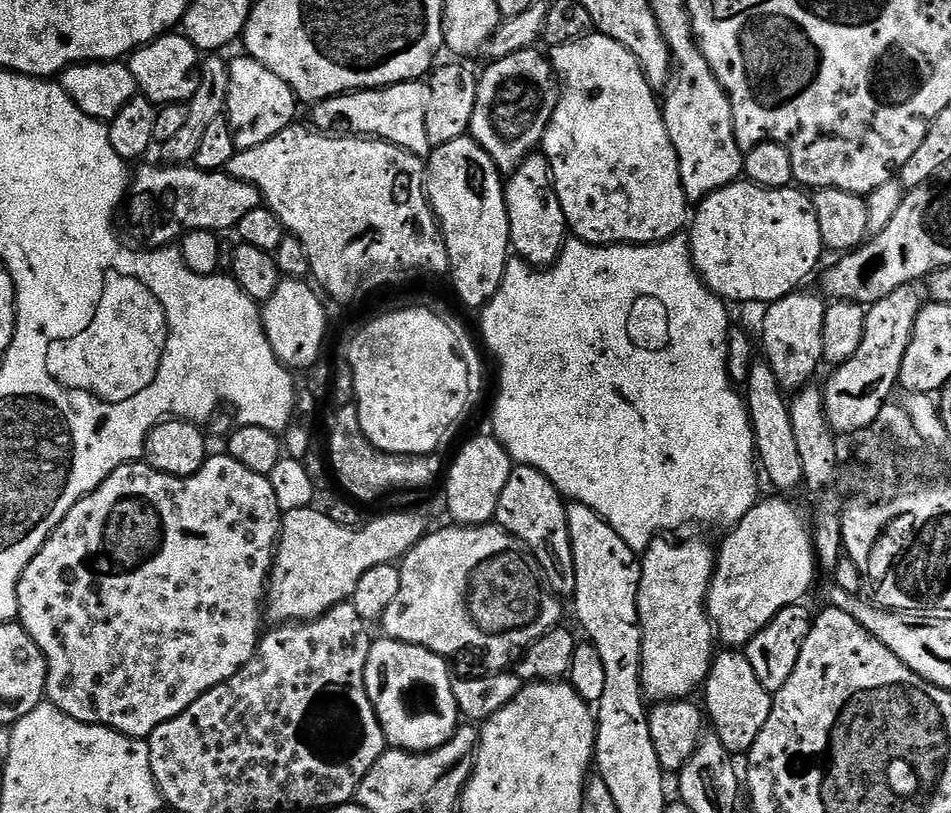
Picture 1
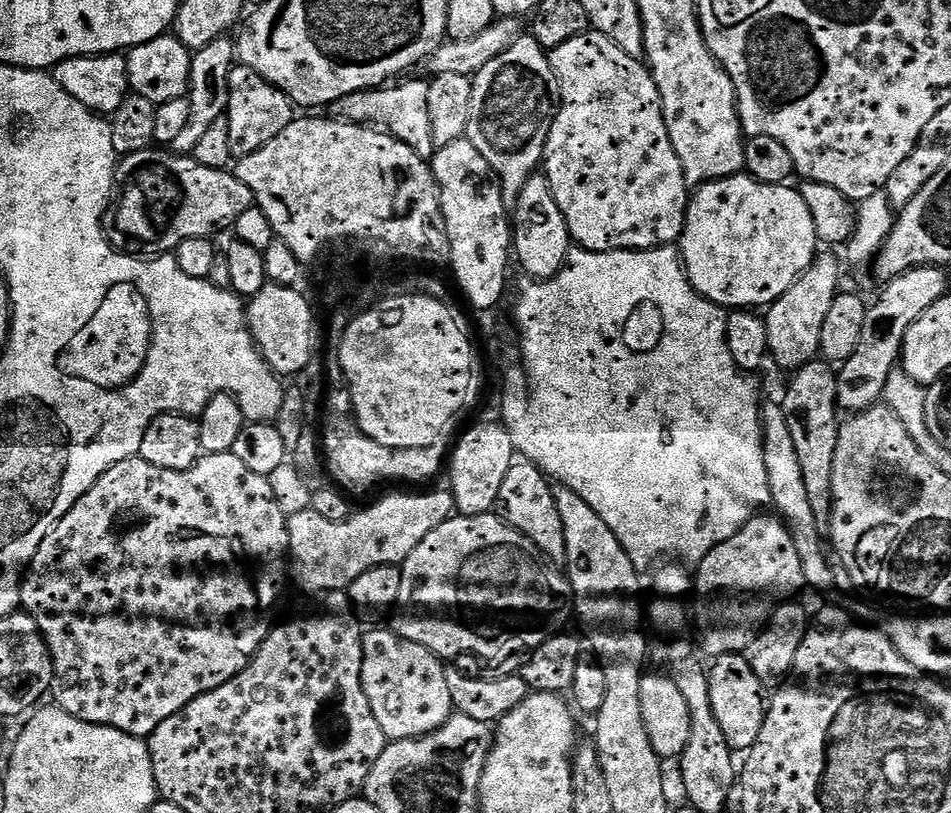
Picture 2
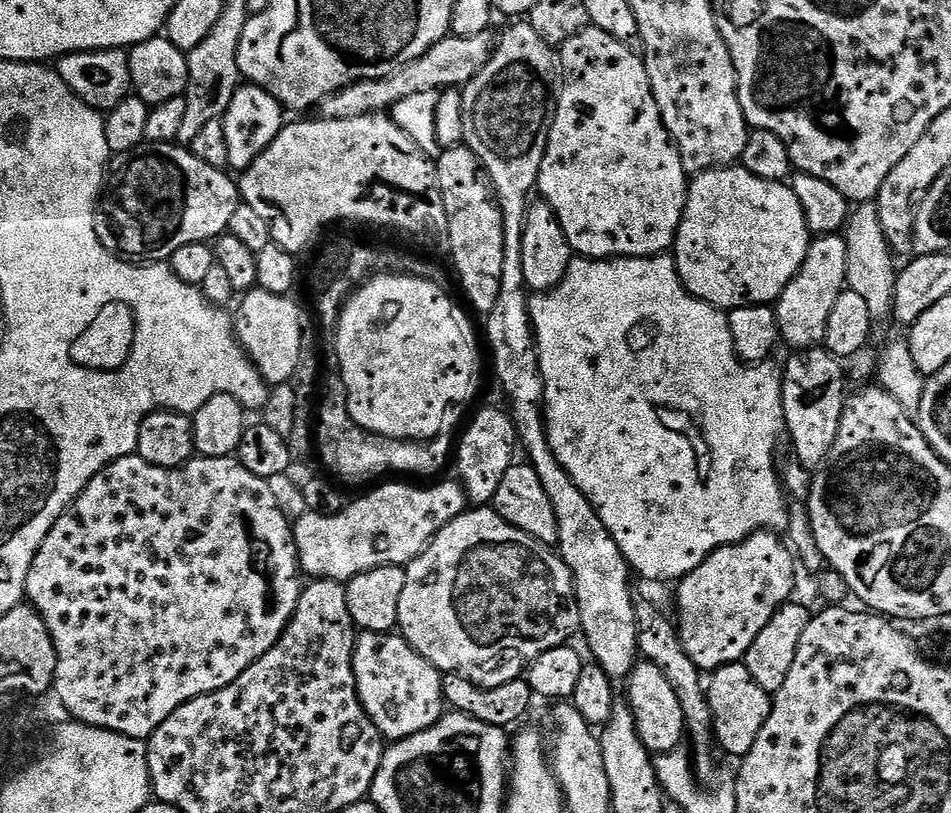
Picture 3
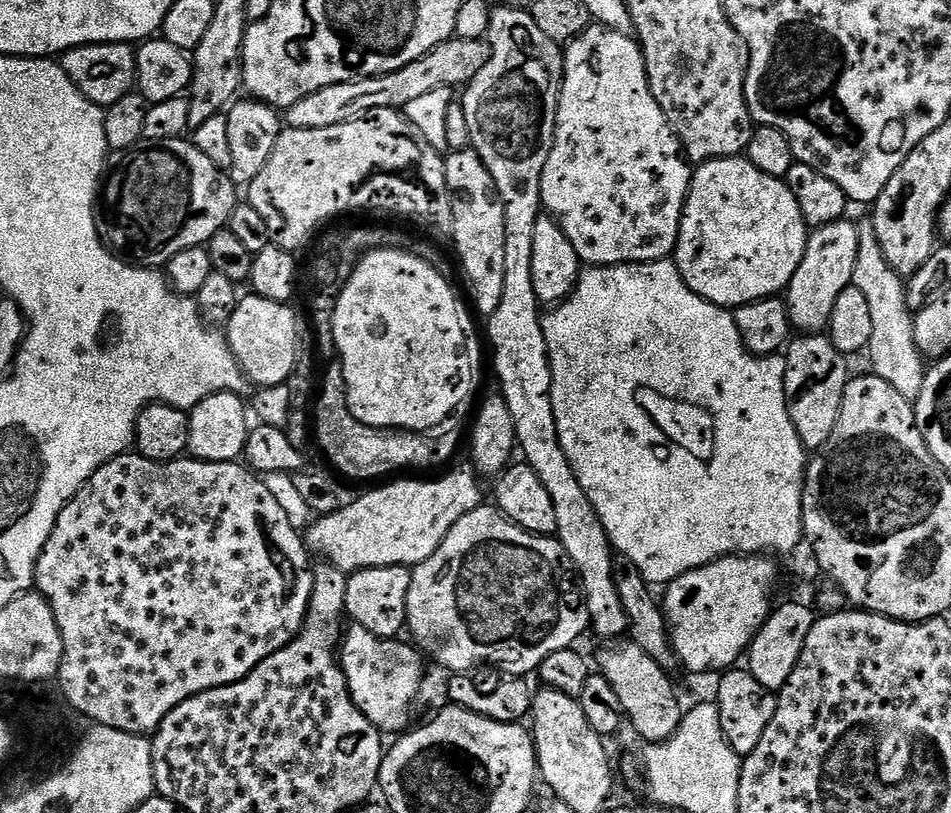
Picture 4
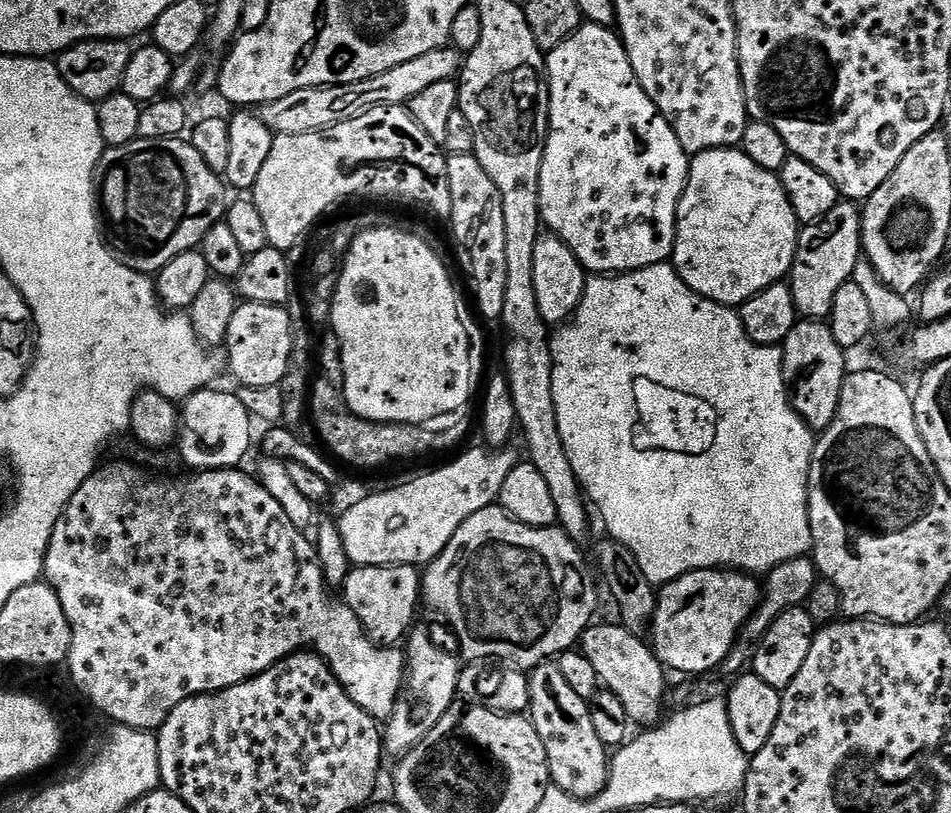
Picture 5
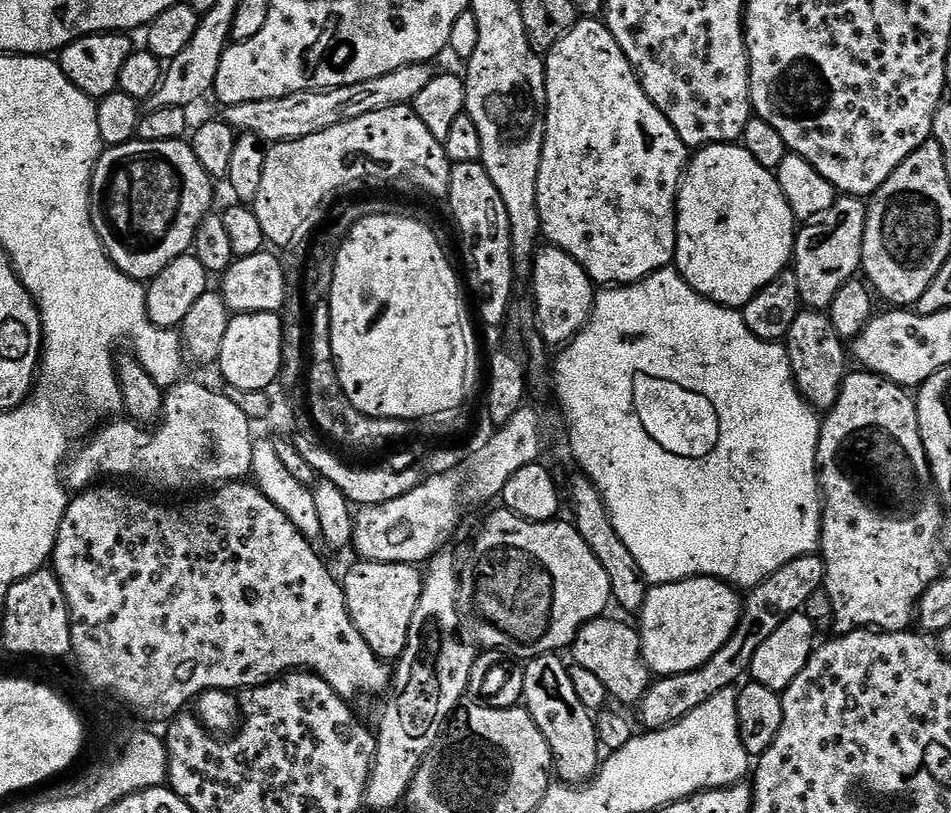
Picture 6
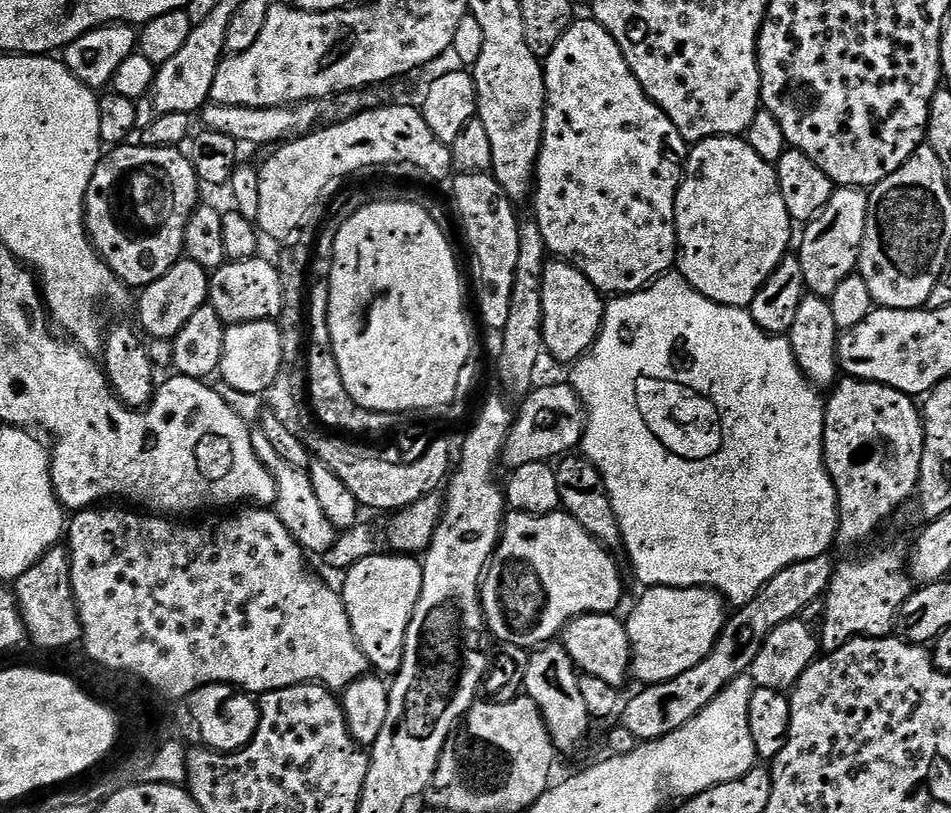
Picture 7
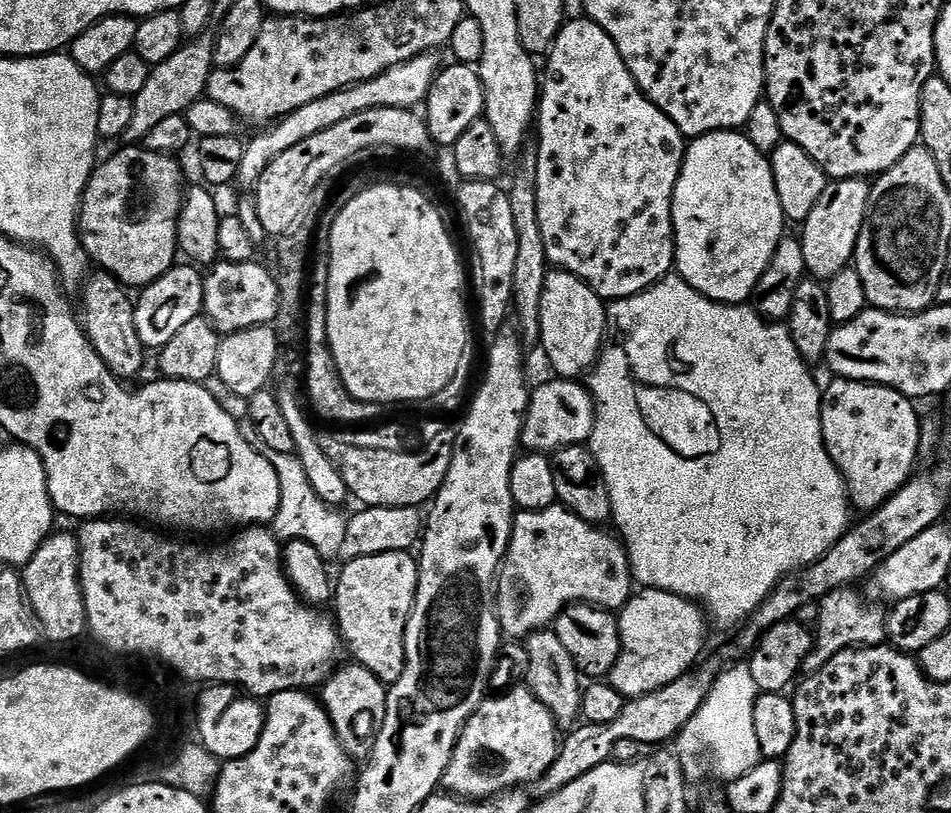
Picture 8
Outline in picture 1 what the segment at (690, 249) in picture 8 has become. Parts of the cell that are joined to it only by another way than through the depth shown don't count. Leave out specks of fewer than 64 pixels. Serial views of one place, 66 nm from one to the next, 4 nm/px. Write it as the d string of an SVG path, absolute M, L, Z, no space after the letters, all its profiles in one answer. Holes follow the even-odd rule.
M737 182L699 201L697 208L700 209L698 209L697 212L695 209L694 215L690 220L690 232L692 228L692 236L690 235L692 262L696 266L696 271L700 273L700 279L704 281L705 286L707 286L711 292L715 292L716 295L725 302L737 300L740 304L761 304L761 306L767 306L774 303L775 300L780 300L783 296L788 296L791 292L797 291L797 289L803 285L800 283L802 283L812 271L815 273L817 269L821 267L820 255L825 255L826 249L822 242L822 234L818 234L818 214L814 214L811 195L799 187L763 188L751 182Z

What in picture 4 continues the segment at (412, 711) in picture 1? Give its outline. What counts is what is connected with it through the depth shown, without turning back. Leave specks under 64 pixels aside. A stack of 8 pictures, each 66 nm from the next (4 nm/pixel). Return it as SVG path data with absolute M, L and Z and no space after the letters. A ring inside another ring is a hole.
M352 624L345 631L338 649L340 669L346 674L352 700L358 710L366 714L368 721L384 734L403 733L413 723L412 707L424 684L421 653L411 643L403 644L402 641L400 638L383 640L381 636L370 634L370 630L366 630L361 624Z

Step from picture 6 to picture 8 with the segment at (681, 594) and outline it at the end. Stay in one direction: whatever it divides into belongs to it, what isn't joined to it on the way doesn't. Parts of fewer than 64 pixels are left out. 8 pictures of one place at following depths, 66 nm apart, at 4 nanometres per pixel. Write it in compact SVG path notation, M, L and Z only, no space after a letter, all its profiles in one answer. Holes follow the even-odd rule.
M657 588L637 591L619 609L620 653L610 673L610 683L625 698L645 696L697 667L696 659L704 652L709 621L695 600Z

